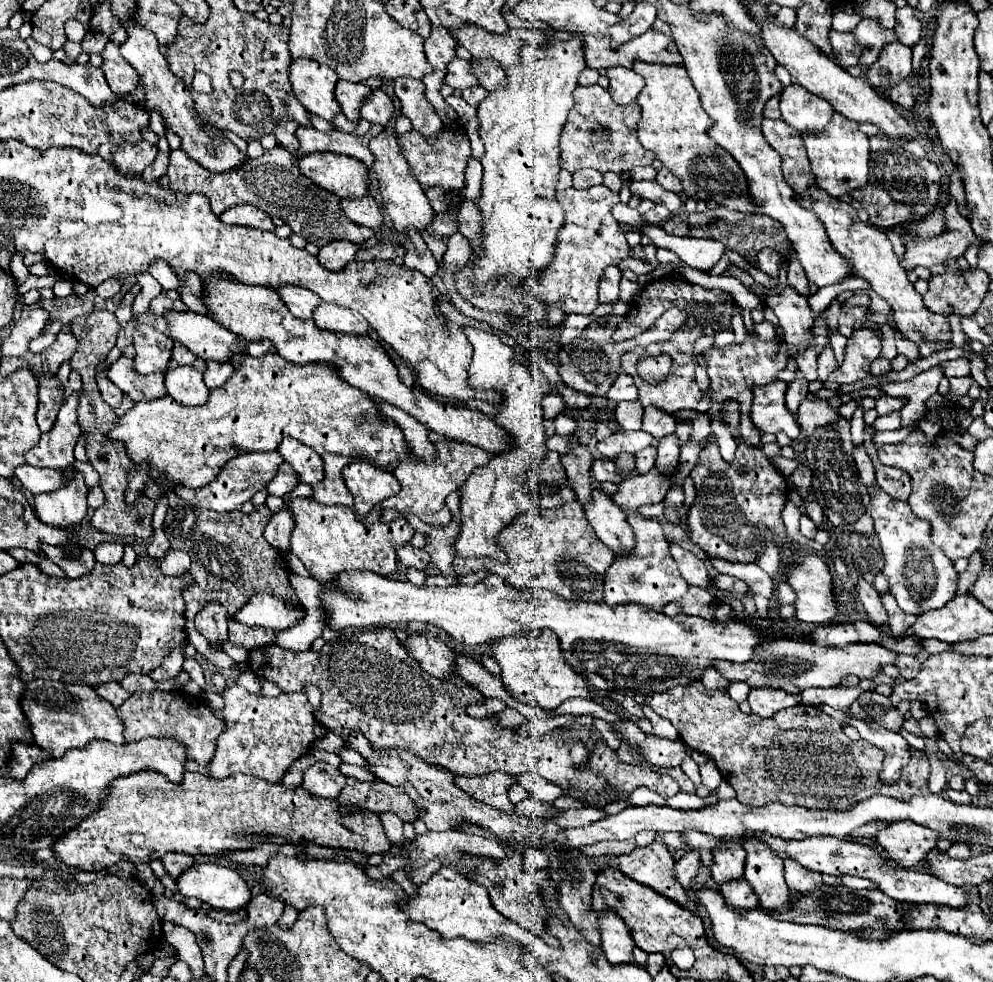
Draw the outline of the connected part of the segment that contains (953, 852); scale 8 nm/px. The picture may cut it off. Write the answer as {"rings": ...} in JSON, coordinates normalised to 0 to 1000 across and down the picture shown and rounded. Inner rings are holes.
{"rings":[[[962,858],[956,863],[956,873],[964,873],[964,875],[976,875],[978,873],[978,863],[972,858]]]}

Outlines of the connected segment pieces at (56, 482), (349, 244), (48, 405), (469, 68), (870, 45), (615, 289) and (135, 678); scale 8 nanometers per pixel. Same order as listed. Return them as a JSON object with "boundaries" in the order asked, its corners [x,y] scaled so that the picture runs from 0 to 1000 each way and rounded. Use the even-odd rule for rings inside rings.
{"boundaries":[[[[21,474],[15,480],[15,486],[21,490],[21,496],[29,498],[31,502],[49,502],[65,496],[65,480],[61,478],[41,478],[31,474]]],[[[335,245],[327,252],[321,254],[321,266],[325,272],[329,272],[331,276],[341,276],[341,274],[347,274],[349,268],[353,268],[360,260],[364,252],[355,245]]],[[[39,384],[39,416],[37,416],[37,433],[41,441],[47,441],[53,437],[59,414],[63,412],[63,398],[59,396],[59,390],[53,384]]],[[[456,60],[456,62],[450,66],[448,85],[454,87],[454,89],[468,91],[468,89],[478,89],[478,87],[482,87],[482,80],[480,80],[480,76],[476,74],[476,66],[474,66],[472,62]]],[[[877,17],[867,19],[867,23],[857,34],[863,38],[867,46],[867,60],[865,60],[867,68],[875,68],[883,60],[883,54],[889,50],[889,46],[903,40],[899,30],[887,27]]],[[[613,272],[609,274],[609,282],[605,284],[605,294],[603,294],[603,309],[605,311],[619,311],[623,307],[623,286],[627,278],[623,272]]],[[[128,687],[122,691],[122,698],[132,704],[132,706],[138,706],[138,704],[158,704],[158,693],[154,693],[150,687]]]]}

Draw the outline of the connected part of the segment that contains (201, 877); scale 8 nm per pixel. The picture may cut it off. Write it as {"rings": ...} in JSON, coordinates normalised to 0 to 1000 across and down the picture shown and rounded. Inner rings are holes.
{"rings":[[[219,879],[194,881],[182,891],[178,905],[186,913],[198,913],[200,918],[229,930],[249,926],[253,920],[253,907],[247,895],[239,887]]]}

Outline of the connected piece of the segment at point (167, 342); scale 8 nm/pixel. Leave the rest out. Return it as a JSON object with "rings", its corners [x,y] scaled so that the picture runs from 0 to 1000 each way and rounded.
{"rings":[[[136,327],[134,353],[136,353],[136,366],[134,366],[136,378],[148,382],[154,378],[166,378],[168,368],[172,364],[174,347],[166,339]]]}

